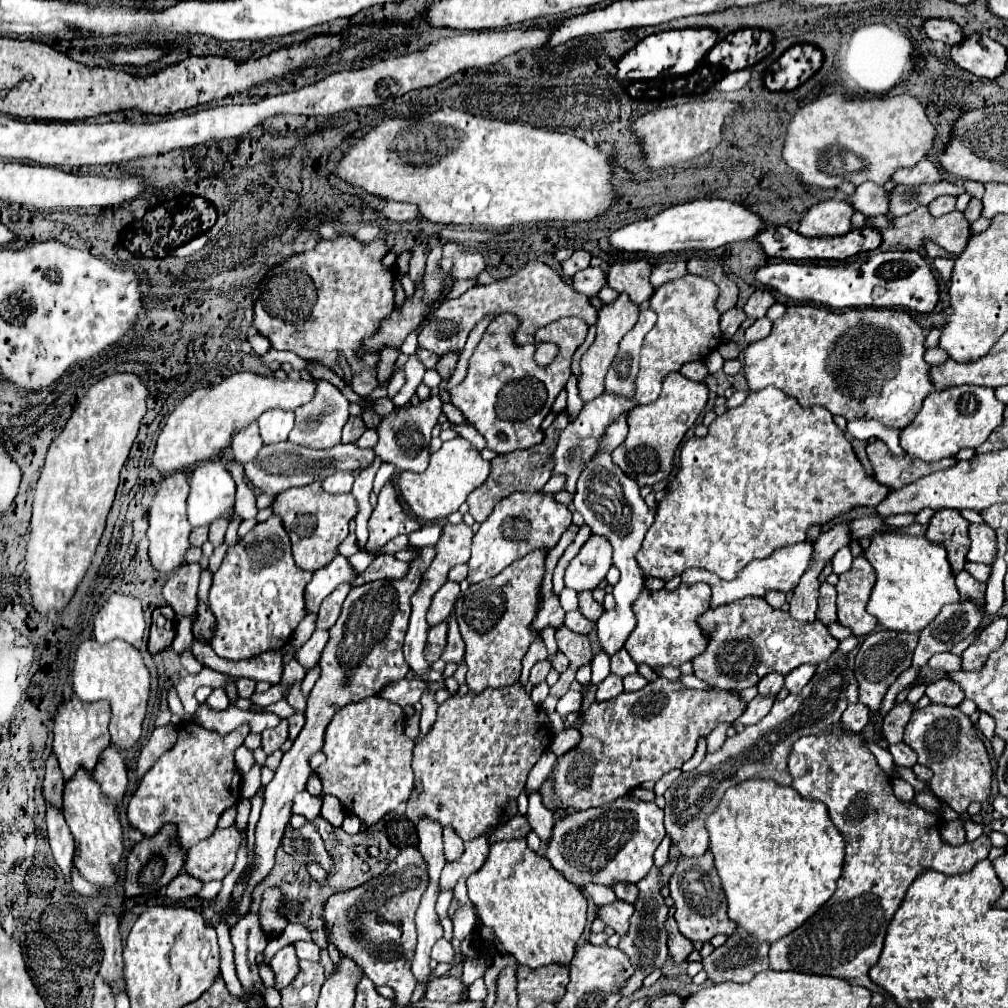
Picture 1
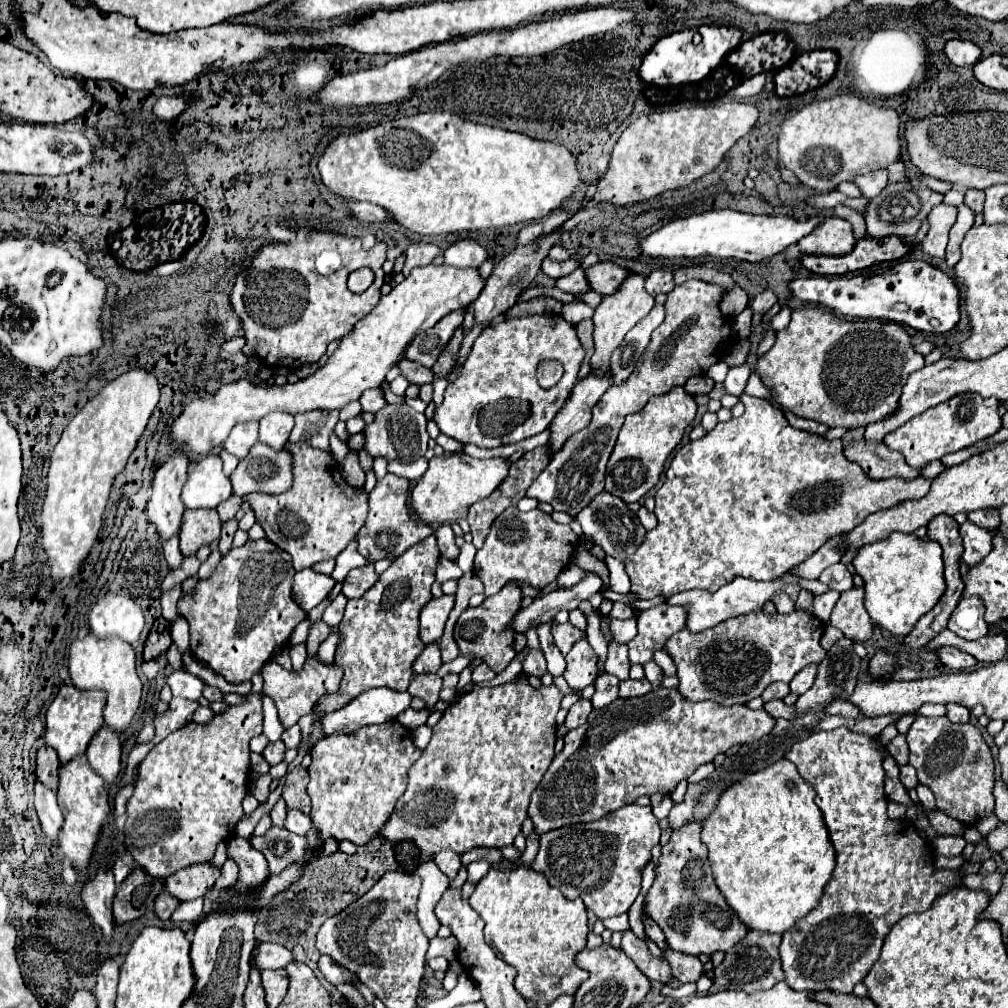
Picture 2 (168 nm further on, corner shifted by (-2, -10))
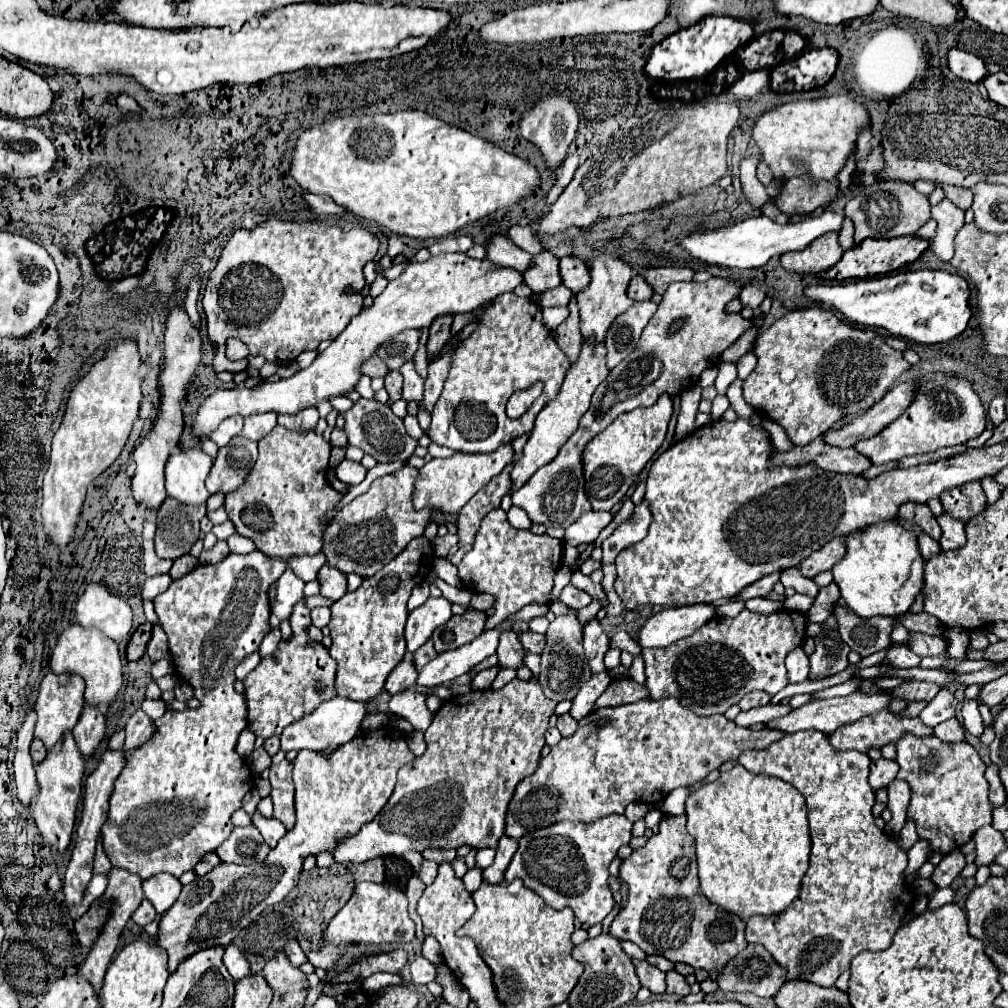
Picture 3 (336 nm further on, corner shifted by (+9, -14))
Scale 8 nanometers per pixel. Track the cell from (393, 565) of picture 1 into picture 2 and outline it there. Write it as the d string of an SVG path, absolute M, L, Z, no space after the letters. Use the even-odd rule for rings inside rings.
M364 565L364 567L356 567L352 569L344 583L342 583L342 593L348 597L348 599L354 599L354 597L362 597L374 583L378 581L378 575L374 571L374 565Z

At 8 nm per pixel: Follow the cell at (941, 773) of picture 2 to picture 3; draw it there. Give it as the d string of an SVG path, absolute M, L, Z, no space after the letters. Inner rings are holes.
M905 733L897 741L897 759L895 761L901 767L897 777L907 781L911 787L911 803L907 809L907 819L917 821L917 833L921 839L929 841L933 853L945 855L953 849L961 849L979 827L991 823L991 807L987 801L989 787L987 787L987 779L985 779L987 765L981 761L977 751L967 741L945 743L945 741L937 739L935 735L917 737L913 733Z

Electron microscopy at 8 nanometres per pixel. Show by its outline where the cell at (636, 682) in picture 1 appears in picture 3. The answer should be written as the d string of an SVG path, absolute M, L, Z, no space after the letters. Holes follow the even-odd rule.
M619 679L611 681L611 685L605 689L605 693L597 699L595 709L599 707L615 707L615 705L625 705L633 703L639 699L649 697L649 691L645 685L639 685L635 679Z

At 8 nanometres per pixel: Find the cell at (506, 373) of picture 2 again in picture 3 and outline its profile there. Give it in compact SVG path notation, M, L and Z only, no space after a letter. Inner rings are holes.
M503 293L479 317L479 327L455 351L443 393L431 411L429 439L463 453L491 453L513 439L531 433L537 413L557 397L571 363L541 321L539 305L515 293ZM543 381L543 395L519 417L509 419L505 403L517 389Z

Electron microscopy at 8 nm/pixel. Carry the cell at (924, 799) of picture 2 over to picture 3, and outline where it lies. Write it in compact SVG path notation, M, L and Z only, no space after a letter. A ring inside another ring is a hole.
M909 821L909 823L905 823L905 827L903 827L903 831L899 833L899 839L897 839L897 843L901 843L901 847L905 847L905 849L909 849L915 841L917 841L917 827L915 827L915 823L913 821Z

